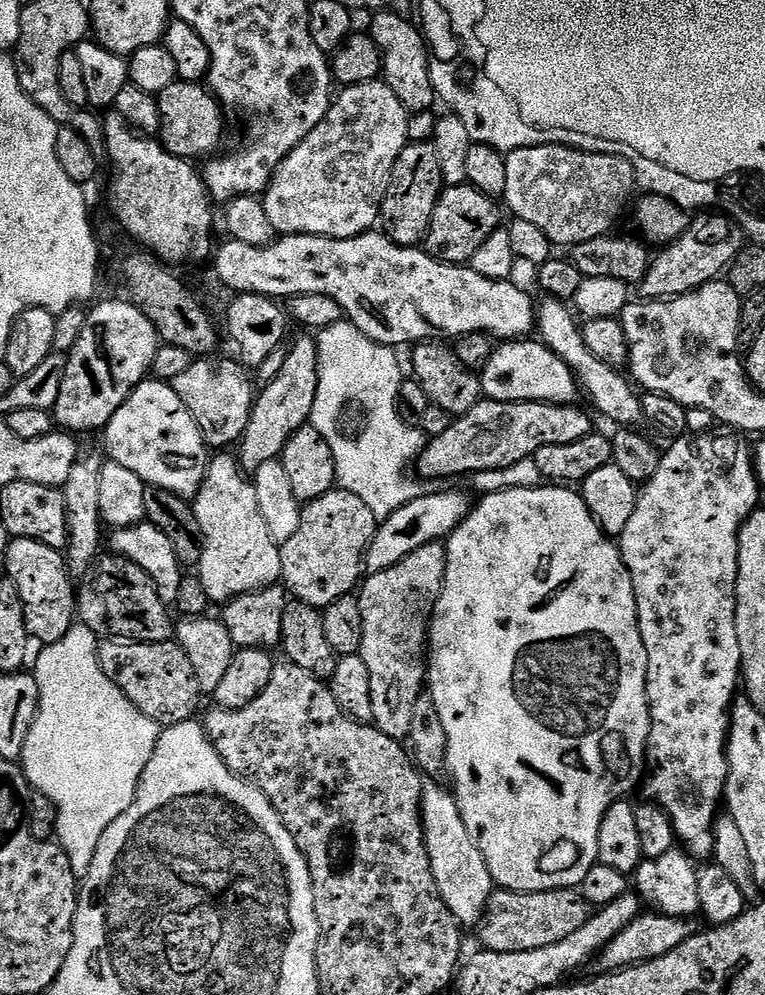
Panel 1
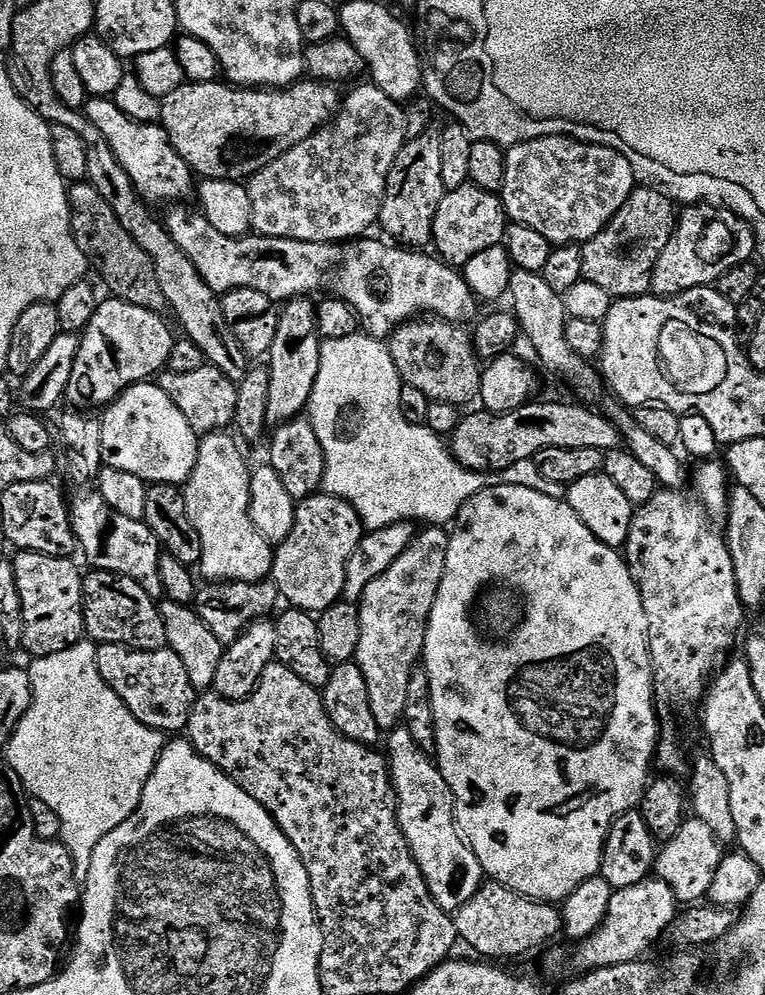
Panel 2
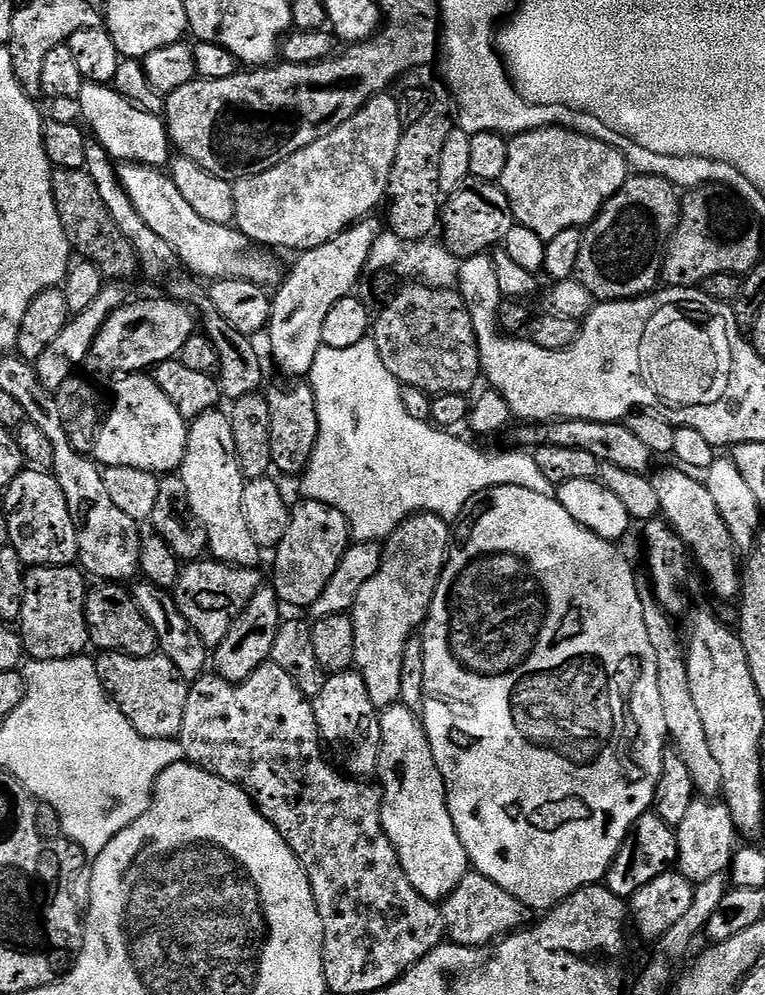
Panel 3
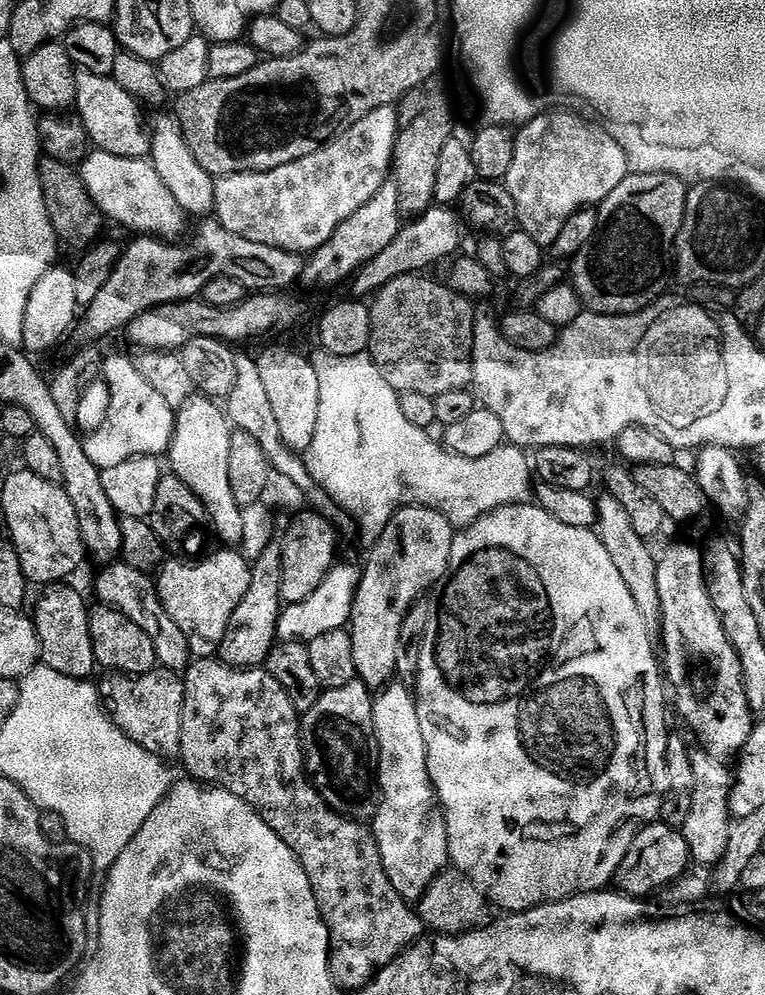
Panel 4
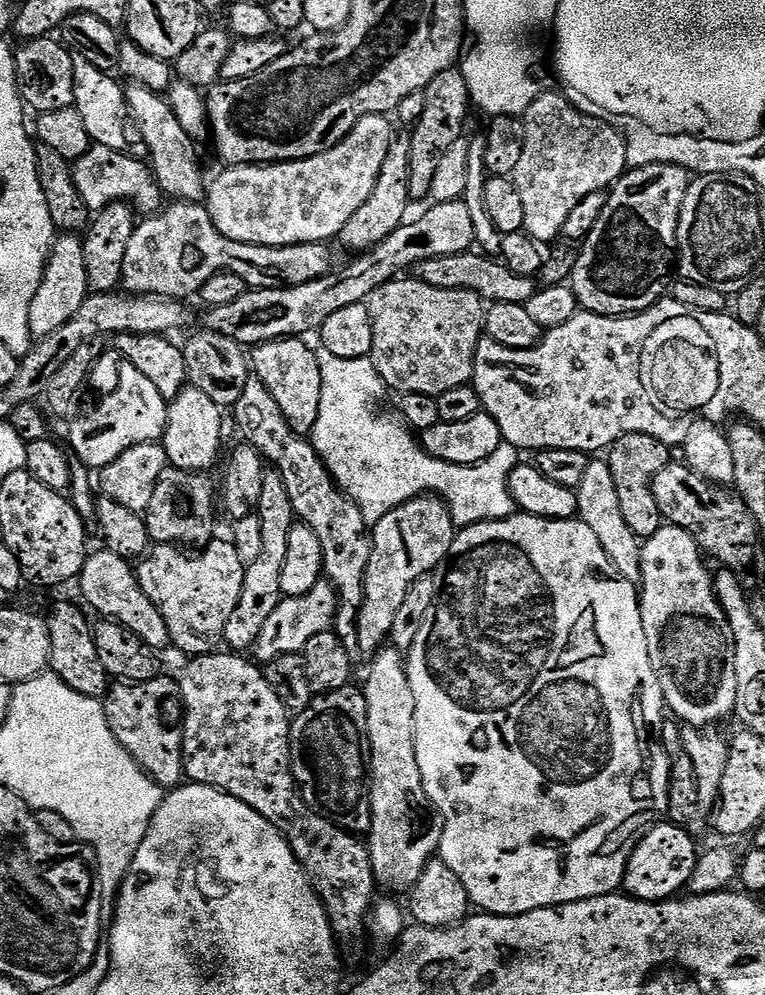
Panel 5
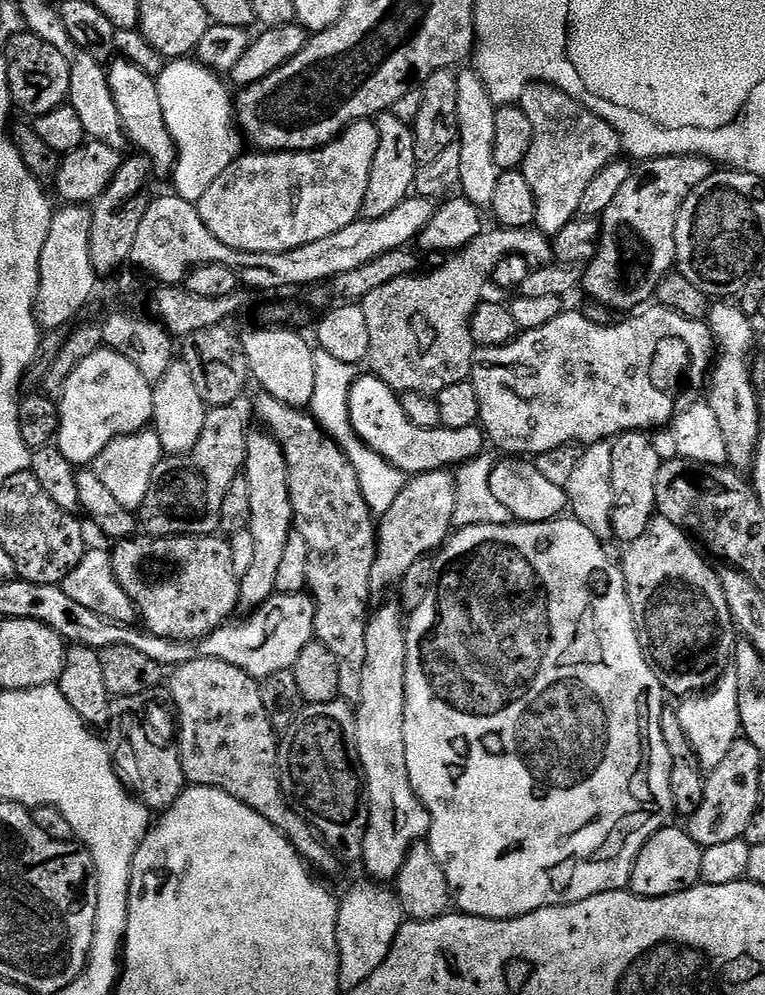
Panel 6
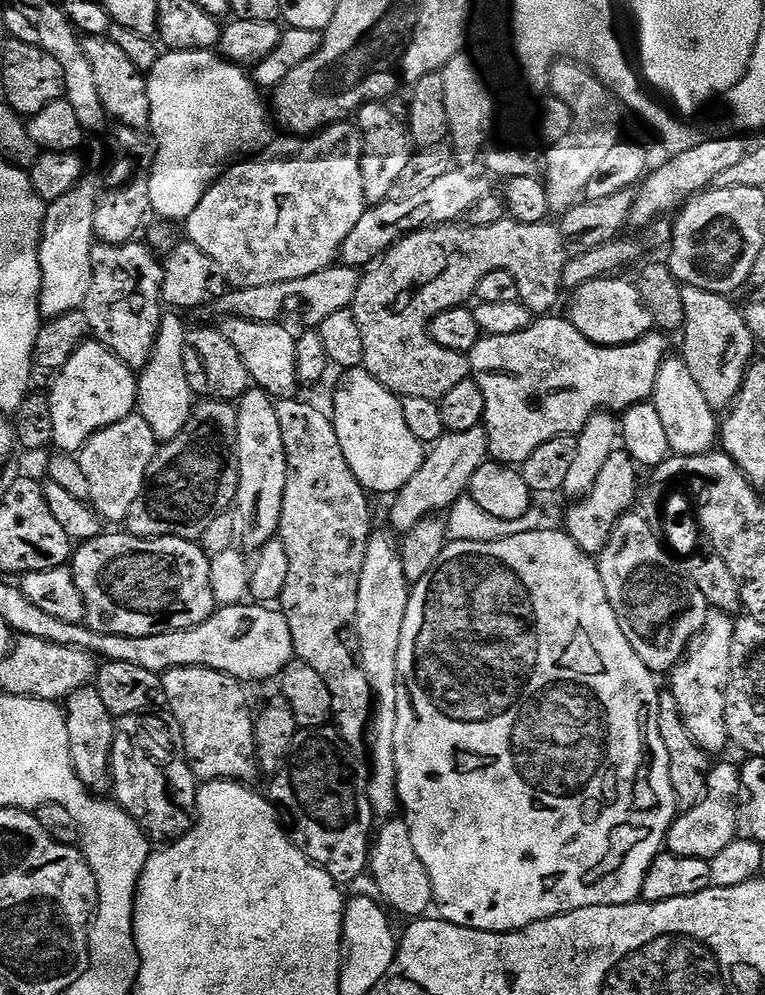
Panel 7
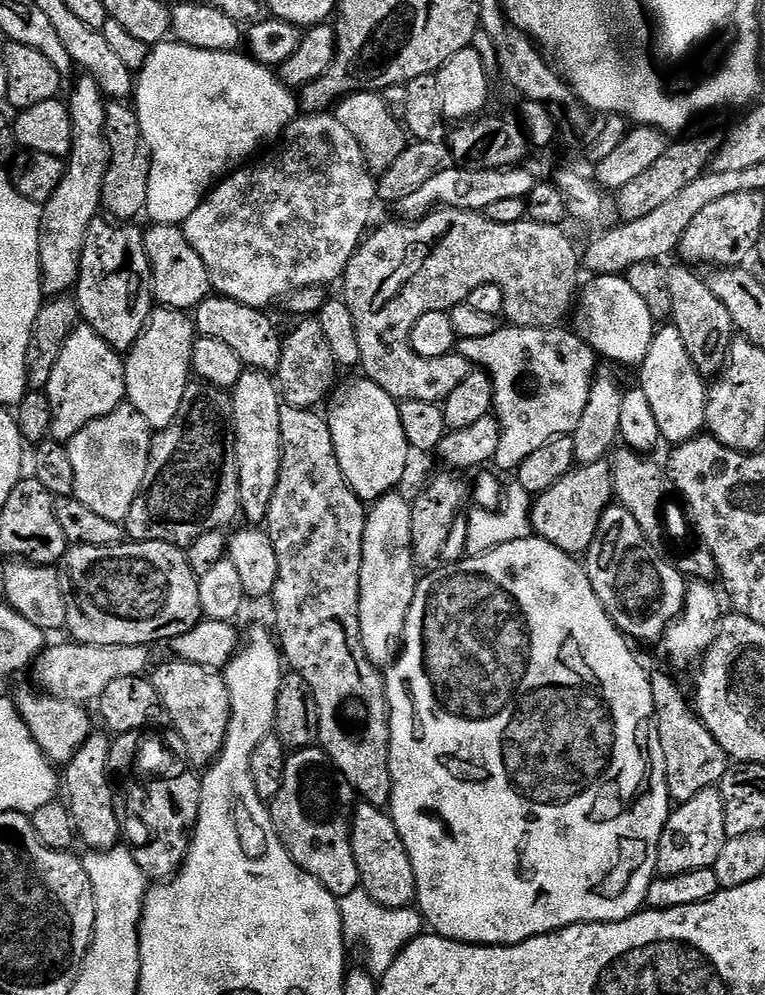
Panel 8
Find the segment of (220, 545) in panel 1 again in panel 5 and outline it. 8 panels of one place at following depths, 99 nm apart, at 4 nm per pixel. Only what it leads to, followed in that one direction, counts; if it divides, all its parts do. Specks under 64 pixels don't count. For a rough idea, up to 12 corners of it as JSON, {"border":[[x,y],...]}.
{"border":[[202,390],[169,403],[169,465],[201,474],[220,456],[224,420]]}

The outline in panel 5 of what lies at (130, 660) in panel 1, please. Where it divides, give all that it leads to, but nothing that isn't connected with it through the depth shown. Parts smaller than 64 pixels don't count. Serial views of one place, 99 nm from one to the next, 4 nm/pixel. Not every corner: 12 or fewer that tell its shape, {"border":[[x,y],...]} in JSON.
{"border":[[163,674],[116,682],[108,729],[161,789],[184,775],[184,701]]}

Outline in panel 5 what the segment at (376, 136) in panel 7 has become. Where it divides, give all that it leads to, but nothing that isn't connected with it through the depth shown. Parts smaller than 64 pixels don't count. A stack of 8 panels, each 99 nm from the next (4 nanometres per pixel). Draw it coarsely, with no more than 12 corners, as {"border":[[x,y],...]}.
{"border":[[393,135],[374,194],[338,240],[363,254],[405,223],[411,135]]}

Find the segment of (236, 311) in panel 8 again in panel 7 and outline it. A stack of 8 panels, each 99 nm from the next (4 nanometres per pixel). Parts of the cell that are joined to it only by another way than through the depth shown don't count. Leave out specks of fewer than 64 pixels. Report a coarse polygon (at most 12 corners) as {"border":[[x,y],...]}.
{"border":[[228,318],[220,333],[273,398],[298,386],[293,329]]}

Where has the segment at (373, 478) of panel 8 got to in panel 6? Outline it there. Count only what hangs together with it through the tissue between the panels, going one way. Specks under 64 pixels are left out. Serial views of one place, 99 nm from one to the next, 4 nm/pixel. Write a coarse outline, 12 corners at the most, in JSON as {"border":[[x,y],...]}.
{"border":[[371,374],[348,395],[356,436],[405,475],[476,459],[484,429],[418,428]]}

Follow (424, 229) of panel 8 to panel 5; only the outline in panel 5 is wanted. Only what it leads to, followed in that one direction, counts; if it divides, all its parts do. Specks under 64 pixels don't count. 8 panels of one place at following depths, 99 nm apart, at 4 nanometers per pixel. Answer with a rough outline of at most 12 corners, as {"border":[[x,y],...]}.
{"border":[[397,278],[366,303],[391,391],[471,381],[482,301]]}

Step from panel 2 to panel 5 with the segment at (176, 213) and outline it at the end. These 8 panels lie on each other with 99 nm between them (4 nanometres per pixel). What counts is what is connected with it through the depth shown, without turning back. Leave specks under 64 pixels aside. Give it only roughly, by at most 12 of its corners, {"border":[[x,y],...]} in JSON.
{"border":[[93,144],[71,165],[84,207],[161,211],[152,169]]}

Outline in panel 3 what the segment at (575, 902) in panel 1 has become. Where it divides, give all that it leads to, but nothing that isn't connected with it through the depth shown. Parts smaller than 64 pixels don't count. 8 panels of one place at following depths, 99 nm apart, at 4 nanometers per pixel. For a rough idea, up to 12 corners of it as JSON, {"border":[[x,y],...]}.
{"border":[[475,870],[442,901],[447,939],[482,948],[529,909]]}

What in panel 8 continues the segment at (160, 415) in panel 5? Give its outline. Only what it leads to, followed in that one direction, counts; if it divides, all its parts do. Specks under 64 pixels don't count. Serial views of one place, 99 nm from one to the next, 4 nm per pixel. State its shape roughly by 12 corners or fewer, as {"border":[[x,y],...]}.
{"border":[[96,331],[66,338],[46,389],[67,442],[126,400],[124,360]]}

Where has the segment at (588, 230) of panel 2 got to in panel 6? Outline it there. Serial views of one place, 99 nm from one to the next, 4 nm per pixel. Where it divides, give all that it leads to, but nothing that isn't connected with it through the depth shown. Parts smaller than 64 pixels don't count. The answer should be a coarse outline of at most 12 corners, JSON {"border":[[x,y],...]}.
{"border":[[542,83],[518,107],[535,132],[522,171],[535,231],[577,219],[620,133]]}

